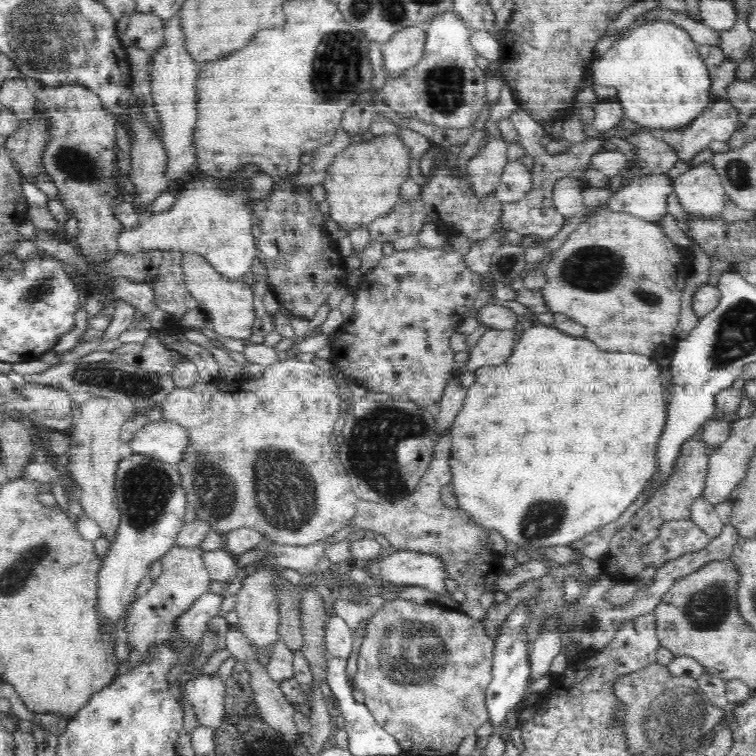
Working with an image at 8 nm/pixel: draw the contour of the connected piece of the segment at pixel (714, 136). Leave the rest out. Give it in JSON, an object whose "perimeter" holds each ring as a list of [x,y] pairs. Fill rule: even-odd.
{"perimeter":[[[714,99],[711,101],[708,109],[702,110],[702,114],[692,120],[688,126],[684,128],[676,128],[676,130],[654,130],[652,134],[658,139],[663,140],[666,144],[674,149],[674,153],[678,155],[679,160],[691,161],[696,158],[697,154],[704,152],[706,148],[716,146],[718,143],[728,140],[732,133],[738,128],[740,122],[746,122],[749,116],[734,108],[730,101],[724,99]]]}

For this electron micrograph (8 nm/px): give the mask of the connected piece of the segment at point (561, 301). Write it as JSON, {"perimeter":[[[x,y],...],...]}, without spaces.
{"perimeter":[[[600,207],[600,210],[592,211],[586,216],[585,222],[571,232],[567,240],[549,256],[548,264],[544,266],[546,272],[547,283],[541,288],[541,293],[546,303],[547,310],[552,314],[563,314],[575,320],[578,324],[582,324],[586,328],[586,338],[592,340],[598,348],[608,352],[632,352],[648,357],[654,354],[662,353],[665,348],[670,348],[677,344],[677,335],[675,328],[678,324],[680,316],[680,297],[685,286],[685,280],[691,275],[693,263],[691,259],[686,257],[683,248],[674,244],[670,238],[665,235],[664,229],[654,222],[642,220],[628,213],[614,212],[606,207]]]}

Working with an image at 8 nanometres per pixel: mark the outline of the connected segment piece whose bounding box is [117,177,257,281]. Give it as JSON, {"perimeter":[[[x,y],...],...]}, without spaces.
{"perimeter":[[[228,177],[187,179],[186,188],[170,210],[144,215],[136,227],[124,228],[117,236],[119,250],[126,254],[154,249],[196,253],[206,258],[226,280],[242,278],[251,272],[252,263],[257,259],[252,235],[255,210],[248,207],[253,201],[246,195],[248,180],[235,178],[234,192],[226,191],[226,180]]]}

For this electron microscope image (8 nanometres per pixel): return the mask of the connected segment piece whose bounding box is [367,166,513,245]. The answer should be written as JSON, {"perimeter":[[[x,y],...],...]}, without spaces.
{"perimeter":[[[444,166],[434,167],[428,177],[427,185],[420,188],[418,200],[414,200],[414,202],[398,200],[386,216],[380,216],[374,222],[370,222],[367,229],[371,240],[397,245],[403,240],[403,237],[409,234],[418,235],[424,223],[432,223],[436,225],[440,234],[459,238],[464,236],[474,243],[484,240],[494,231],[500,235],[502,242],[511,241],[513,239],[512,233],[499,226],[503,202],[494,196],[494,192],[490,196],[486,196],[486,200],[480,200],[473,193],[469,177],[466,178],[466,181],[460,177],[454,177],[450,173],[450,169]]]}

